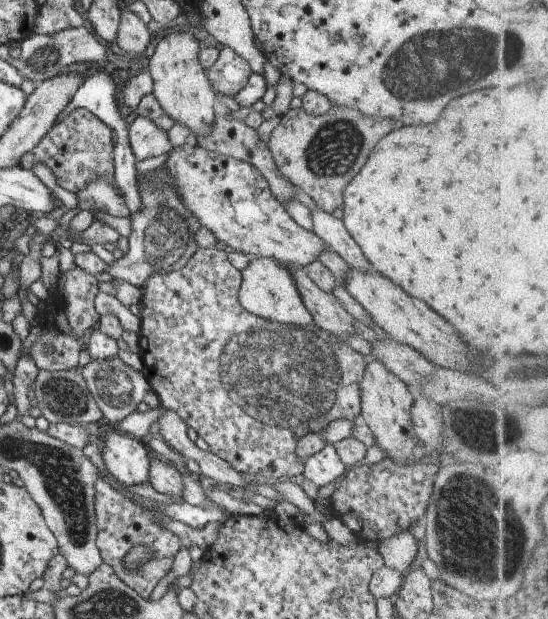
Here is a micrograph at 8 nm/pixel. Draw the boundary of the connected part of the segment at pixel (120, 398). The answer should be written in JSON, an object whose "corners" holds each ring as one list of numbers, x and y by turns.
{"corners":[[117,356,110,359,90,359,80,370,87,391,100,409,101,416,109,421,109,425,119,423,137,409,147,391,150,389,146,379]]}

